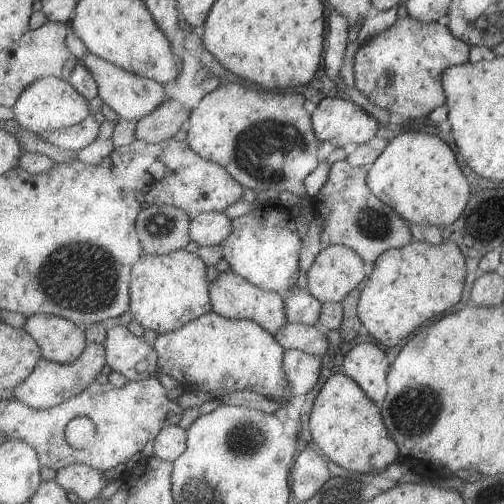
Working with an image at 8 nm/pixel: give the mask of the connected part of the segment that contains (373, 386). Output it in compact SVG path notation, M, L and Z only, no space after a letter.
M379 342L359 343L346 354L340 371L354 378L371 400L379 404L389 392L387 374L400 352L401 346L385 350Z

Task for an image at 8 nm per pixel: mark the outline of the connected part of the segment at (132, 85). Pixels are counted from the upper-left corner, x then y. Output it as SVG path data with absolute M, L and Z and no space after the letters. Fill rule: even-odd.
M87 51L79 59L79 64L85 65L93 73L99 85L99 97L121 119L138 121L140 118L151 114L162 102L168 99L163 83L125 70L118 64L97 56L91 51Z

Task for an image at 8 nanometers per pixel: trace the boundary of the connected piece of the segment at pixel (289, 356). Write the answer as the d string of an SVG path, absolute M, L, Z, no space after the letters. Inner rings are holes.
M286 349L283 368L290 380L290 392L307 394L311 392L321 376L321 358L299 349Z

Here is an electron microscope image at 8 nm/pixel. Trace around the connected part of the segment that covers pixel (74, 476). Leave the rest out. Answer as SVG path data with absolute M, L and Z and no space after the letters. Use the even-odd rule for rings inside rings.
M85 463L66 466L56 473L57 481L65 490L72 491L79 496L79 501L89 502L97 499L107 480L103 472Z

